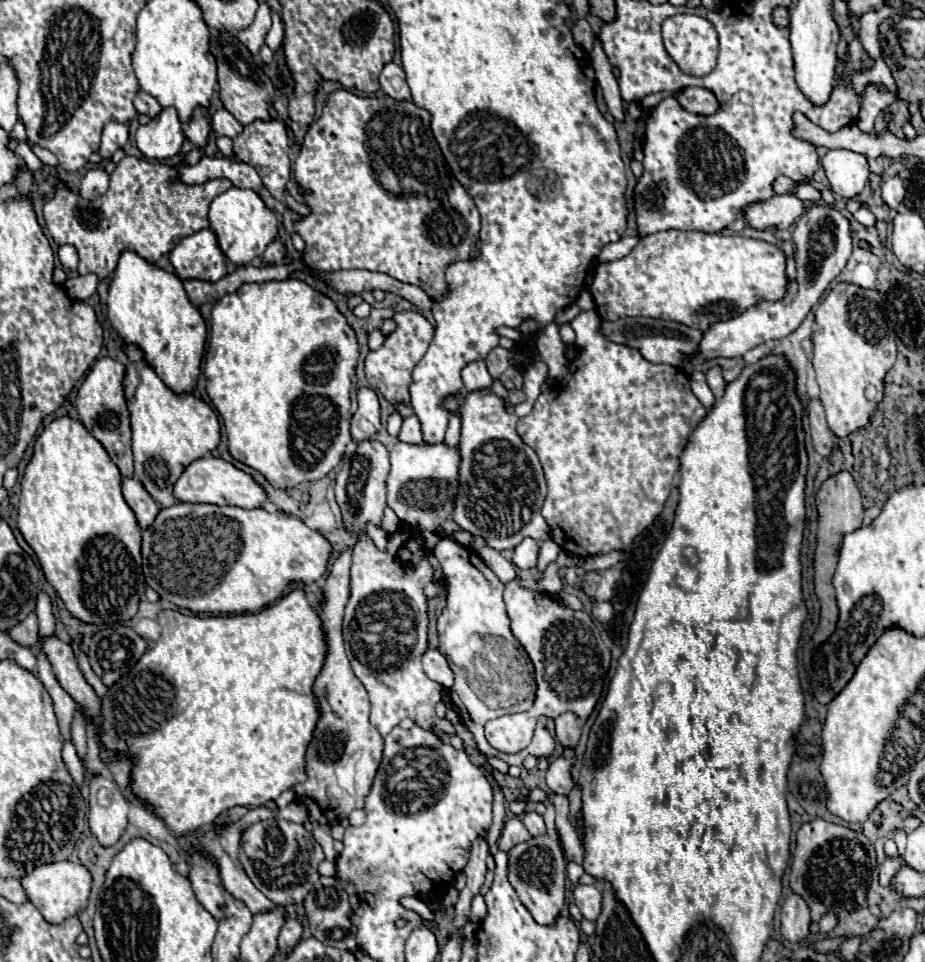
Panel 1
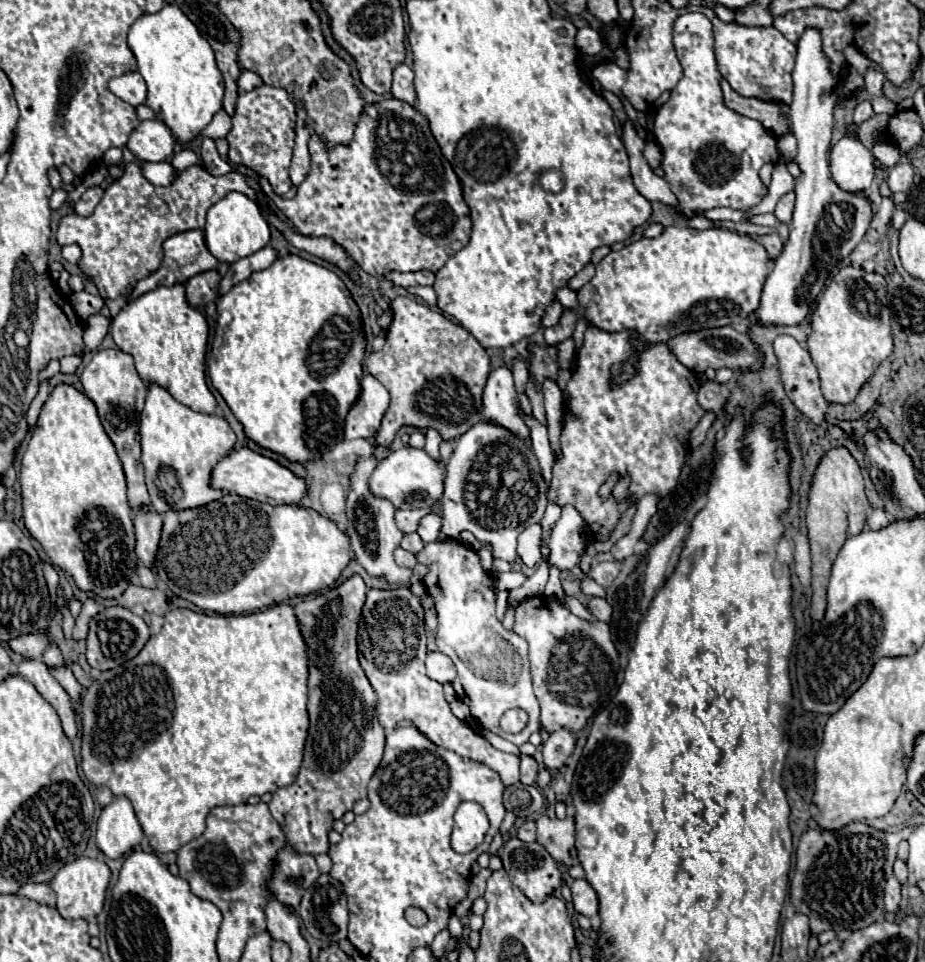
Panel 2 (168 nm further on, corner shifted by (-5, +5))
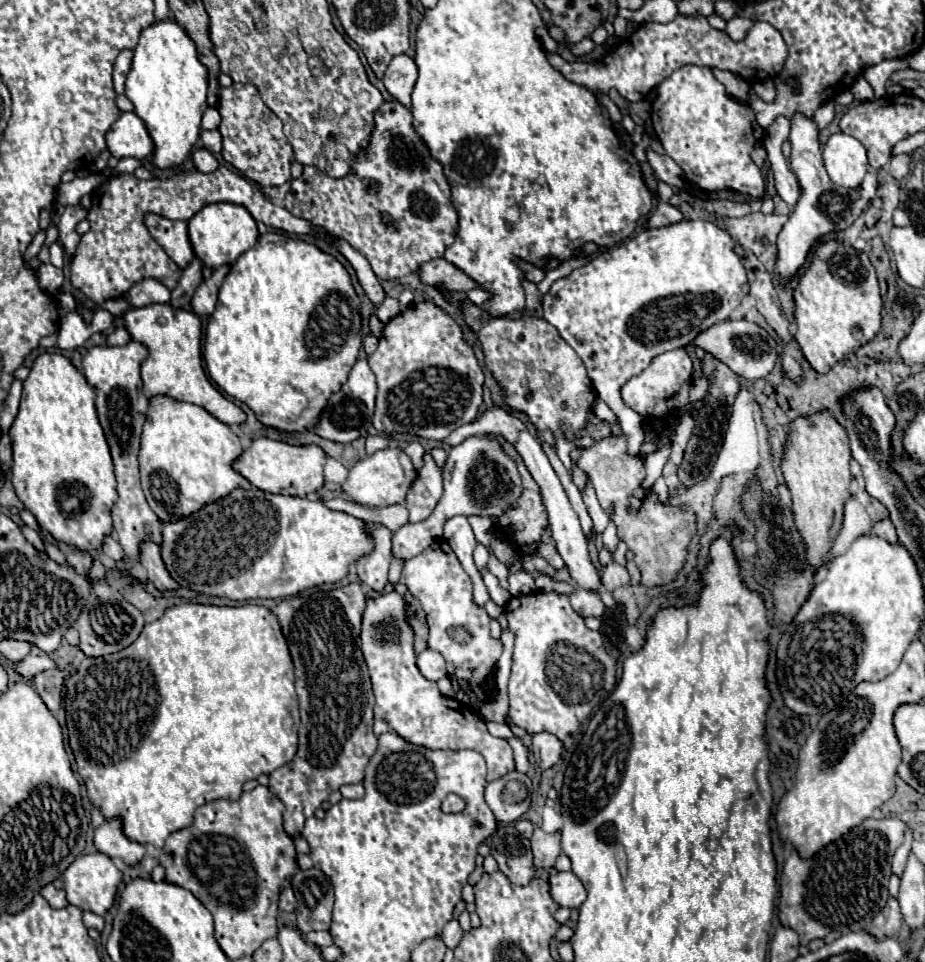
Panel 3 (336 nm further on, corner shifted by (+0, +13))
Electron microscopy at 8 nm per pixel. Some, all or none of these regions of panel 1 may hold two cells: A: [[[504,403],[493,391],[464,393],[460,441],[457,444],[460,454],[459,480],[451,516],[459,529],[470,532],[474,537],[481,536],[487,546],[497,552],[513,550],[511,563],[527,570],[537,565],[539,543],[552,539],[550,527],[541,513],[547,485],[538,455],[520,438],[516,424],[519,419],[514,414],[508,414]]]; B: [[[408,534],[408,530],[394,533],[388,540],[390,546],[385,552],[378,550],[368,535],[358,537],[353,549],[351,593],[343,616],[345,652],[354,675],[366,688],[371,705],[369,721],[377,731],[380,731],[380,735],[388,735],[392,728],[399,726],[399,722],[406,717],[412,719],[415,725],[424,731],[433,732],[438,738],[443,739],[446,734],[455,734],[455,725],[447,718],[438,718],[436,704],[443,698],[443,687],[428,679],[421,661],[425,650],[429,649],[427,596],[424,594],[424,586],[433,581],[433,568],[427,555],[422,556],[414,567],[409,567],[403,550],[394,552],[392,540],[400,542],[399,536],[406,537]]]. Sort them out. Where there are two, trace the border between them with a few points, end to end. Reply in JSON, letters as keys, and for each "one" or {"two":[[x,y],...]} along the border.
{"A":{"two":[[538,543],[528,536],[524,537],[512,549]]},"B":"one"}

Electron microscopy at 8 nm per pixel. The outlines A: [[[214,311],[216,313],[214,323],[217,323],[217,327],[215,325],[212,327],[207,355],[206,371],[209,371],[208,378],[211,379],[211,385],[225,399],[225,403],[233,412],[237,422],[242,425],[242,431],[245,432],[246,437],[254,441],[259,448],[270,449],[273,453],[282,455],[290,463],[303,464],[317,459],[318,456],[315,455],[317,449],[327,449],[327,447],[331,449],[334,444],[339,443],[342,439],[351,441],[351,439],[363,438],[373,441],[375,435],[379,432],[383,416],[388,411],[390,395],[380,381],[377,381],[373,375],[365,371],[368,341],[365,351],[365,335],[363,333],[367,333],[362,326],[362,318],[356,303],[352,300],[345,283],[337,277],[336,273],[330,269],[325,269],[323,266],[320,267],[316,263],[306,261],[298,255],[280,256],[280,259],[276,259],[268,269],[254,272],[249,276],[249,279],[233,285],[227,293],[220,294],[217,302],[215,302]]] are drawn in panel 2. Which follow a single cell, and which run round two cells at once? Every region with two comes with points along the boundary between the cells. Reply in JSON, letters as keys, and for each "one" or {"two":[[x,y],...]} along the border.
{"A":{"two":[[365,372],[359,380],[359,394],[345,415],[344,438]]}}

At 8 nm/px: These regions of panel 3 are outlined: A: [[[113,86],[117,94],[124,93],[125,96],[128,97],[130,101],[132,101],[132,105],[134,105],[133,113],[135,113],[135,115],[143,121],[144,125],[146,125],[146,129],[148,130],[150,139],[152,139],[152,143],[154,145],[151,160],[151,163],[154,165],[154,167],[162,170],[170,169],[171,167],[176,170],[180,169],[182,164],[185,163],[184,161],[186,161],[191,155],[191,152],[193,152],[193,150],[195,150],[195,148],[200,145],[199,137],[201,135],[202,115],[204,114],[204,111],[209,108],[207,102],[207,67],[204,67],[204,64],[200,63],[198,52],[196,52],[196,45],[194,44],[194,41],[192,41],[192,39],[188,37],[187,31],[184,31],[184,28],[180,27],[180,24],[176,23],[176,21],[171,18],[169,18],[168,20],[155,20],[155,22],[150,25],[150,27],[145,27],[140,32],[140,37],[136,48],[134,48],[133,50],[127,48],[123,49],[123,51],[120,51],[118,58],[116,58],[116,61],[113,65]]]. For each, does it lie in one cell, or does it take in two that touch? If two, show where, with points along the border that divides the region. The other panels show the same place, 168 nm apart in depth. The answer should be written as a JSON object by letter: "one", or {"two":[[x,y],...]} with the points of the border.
{"A":{"two":[[133,49],[130,67],[125,77],[124,92]]}}

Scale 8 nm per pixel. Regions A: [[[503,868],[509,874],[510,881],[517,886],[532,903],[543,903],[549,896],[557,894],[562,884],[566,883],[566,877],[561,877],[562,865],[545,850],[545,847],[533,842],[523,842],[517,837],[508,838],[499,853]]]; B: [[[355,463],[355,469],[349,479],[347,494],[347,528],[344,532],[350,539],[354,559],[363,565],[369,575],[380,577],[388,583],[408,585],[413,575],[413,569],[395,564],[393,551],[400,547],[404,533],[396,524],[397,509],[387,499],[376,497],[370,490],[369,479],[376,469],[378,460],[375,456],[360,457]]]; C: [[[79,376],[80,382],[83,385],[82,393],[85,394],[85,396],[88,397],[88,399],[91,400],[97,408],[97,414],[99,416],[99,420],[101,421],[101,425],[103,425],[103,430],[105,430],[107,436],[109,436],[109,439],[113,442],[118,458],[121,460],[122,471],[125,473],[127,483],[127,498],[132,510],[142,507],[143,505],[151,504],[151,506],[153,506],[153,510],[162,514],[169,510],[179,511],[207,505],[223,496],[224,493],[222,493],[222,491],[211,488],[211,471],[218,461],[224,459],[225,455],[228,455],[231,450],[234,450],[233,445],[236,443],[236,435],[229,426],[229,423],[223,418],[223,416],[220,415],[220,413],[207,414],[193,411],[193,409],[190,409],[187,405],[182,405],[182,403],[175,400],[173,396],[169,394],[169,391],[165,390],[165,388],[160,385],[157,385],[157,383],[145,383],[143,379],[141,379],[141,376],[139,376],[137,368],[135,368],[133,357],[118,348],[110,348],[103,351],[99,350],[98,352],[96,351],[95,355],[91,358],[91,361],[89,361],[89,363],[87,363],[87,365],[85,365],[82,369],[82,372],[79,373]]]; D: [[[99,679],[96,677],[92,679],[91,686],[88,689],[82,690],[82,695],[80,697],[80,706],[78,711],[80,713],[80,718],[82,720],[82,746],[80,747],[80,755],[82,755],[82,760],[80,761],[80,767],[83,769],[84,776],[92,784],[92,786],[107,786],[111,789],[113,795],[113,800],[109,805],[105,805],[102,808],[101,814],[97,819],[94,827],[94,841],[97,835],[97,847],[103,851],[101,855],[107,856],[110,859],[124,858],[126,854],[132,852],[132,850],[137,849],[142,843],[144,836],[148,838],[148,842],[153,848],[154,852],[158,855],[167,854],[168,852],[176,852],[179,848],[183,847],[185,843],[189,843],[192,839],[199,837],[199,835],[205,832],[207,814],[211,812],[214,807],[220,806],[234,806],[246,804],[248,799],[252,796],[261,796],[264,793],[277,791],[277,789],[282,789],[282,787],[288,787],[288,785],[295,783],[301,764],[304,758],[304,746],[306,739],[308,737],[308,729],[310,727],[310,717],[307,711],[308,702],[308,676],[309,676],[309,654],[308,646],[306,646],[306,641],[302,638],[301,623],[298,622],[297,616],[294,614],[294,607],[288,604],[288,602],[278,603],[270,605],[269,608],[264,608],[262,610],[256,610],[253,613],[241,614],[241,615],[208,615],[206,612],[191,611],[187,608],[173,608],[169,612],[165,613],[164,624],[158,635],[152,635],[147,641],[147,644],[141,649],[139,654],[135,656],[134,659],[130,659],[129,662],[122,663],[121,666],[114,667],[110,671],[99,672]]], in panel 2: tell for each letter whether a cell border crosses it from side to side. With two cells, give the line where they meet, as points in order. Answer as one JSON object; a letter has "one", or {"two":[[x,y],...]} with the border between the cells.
{"A":"one","B":"one","C":{"two":[[146,383],[146,395],[138,420],[138,434],[139,458],[151,503]]},"D":{"two":[[115,796],[122,794],[132,805],[144,835]]}}

